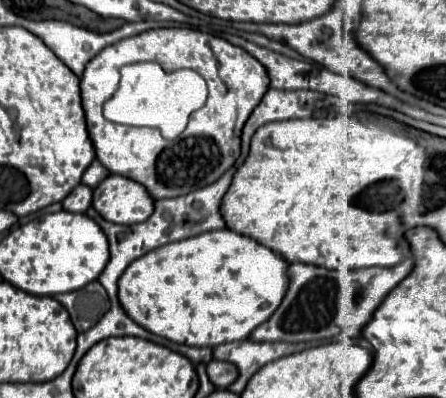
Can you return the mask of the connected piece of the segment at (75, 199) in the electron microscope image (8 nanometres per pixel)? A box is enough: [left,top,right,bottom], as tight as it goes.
[61,184,93,214]

